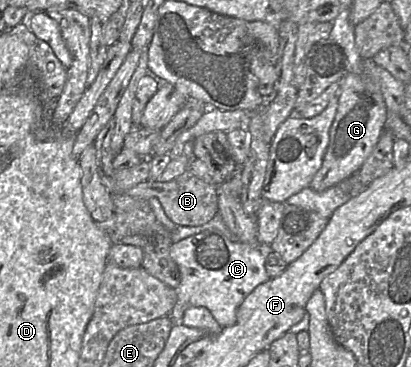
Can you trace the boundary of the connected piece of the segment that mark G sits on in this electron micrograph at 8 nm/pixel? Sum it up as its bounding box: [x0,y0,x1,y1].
[309,73,387,192]

